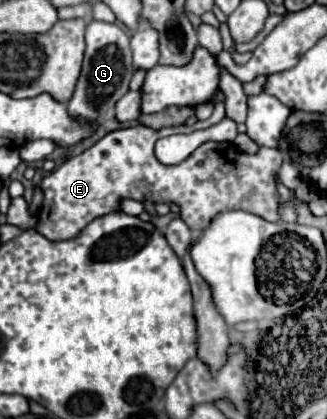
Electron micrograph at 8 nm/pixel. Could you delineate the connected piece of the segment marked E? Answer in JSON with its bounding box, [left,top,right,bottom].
[37,101,281,241]

